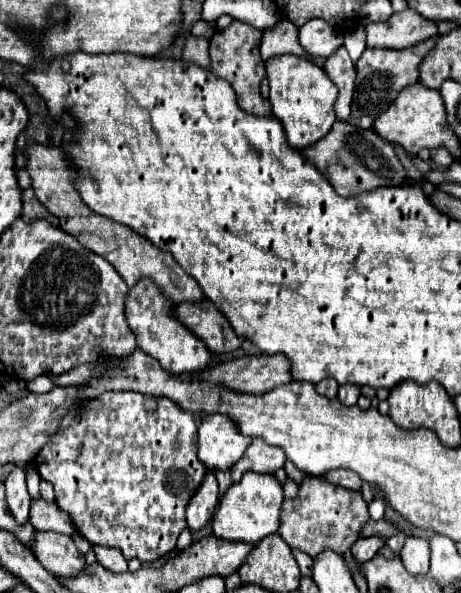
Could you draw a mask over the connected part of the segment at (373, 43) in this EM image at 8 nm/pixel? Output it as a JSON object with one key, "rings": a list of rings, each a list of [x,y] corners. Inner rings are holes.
{"rings":[[[412,8],[392,14],[386,22],[366,22],[362,28],[366,32],[368,48],[386,50],[402,50],[438,34],[436,22],[426,20]]]}

